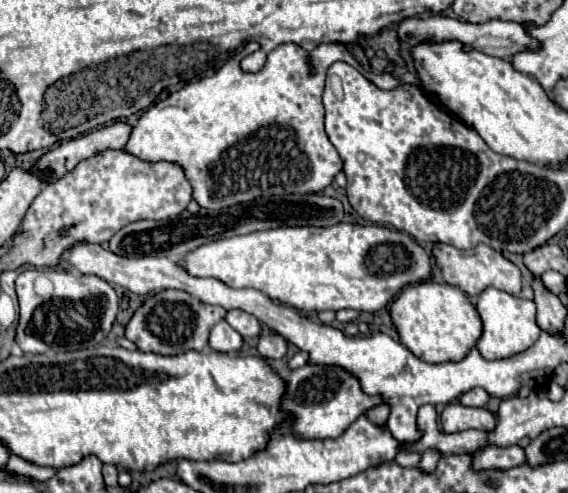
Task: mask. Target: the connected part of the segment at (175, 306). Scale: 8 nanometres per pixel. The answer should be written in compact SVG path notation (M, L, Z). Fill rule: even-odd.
M163 290L151 298L147 298L143 302L143 306L135 310L135 314L131 316L131 320L125 328L125 336L131 342L135 342L141 352L155 352L155 354L163 354L163 356L181 354L187 350L201 352L207 348L209 330L213 328L213 324L223 320L225 314L227 314L225 308L205 304L199 298L191 296L189 292Z

